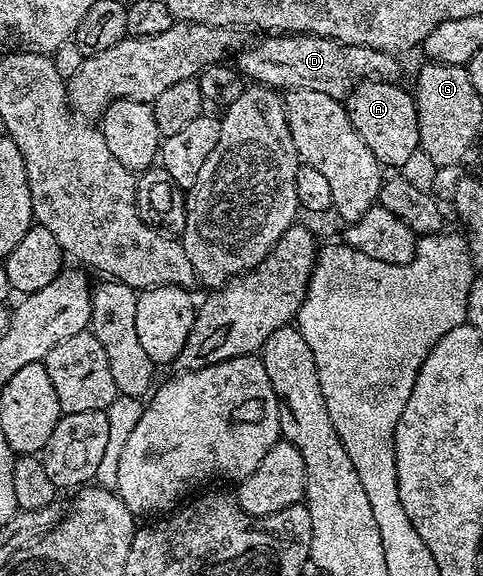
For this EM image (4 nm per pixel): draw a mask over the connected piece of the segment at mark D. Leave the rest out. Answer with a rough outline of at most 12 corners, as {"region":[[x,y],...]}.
{"region":[[309,33],[265,35],[235,57],[278,91],[348,97],[396,82],[392,53]]}

